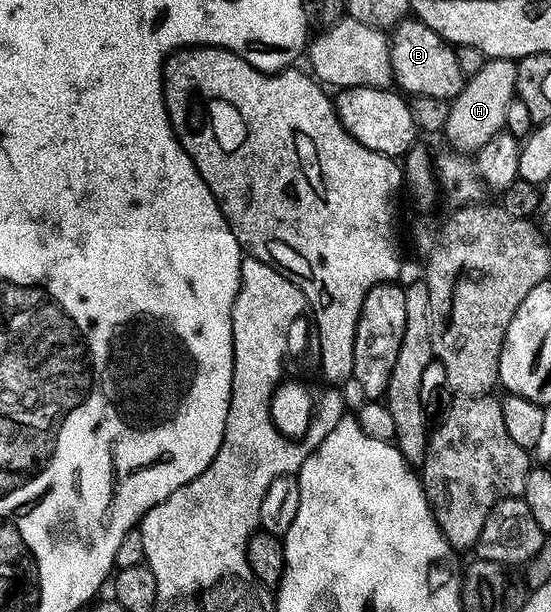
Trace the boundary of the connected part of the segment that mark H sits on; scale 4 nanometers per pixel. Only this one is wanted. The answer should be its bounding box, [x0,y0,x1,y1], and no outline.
[443,58,516,154]

